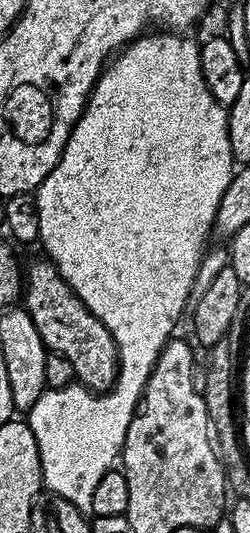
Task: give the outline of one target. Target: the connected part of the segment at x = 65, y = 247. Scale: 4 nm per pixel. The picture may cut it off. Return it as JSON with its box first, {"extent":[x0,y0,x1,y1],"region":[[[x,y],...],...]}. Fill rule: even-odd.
{"extent":[26,33,234,513],"region":[[[145,33],[139,39],[133,39],[105,66],[98,77],[92,96],[84,106],[84,112],[80,114],[80,119],[66,141],[58,165],[54,165],[54,169],[34,192],[40,222],[39,242],[44,243],[45,249],[48,250],[47,258],[58,269],[61,277],[72,286],[73,293],[94,313],[94,317],[98,317],[98,321],[108,326],[120,354],[120,373],[116,377],[115,385],[108,391],[97,393],[79,385],[63,387],[57,391],[48,389],[38,397],[38,401],[26,415],[26,422],[32,428],[38,445],[43,486],[51,494],[66,497],[66,501],[70,501],[79,511],[85,513],[90,512],[90,497],[94,494],[102,473],[113,470],[115,463],[112,462],[115,459],[117,462],[121,458],[126,429],[130,429],[130,421],[140,404],[140,395],[144,392],[146,381],[158,361],[158,353],[166,346],[168,340],[173,338],[175,331],[172,330],[175,329],[184,306],[185,311],[189,306],[196,270],[206,251],[204,242],[207,241],[208,234],[213,234],[220,202],[234,174],[227,110],[221,103],[214,101],[210,89],[206,89],[206,81],[200,68],[200,43],[187,39],[188,37],[184,33]]]}

